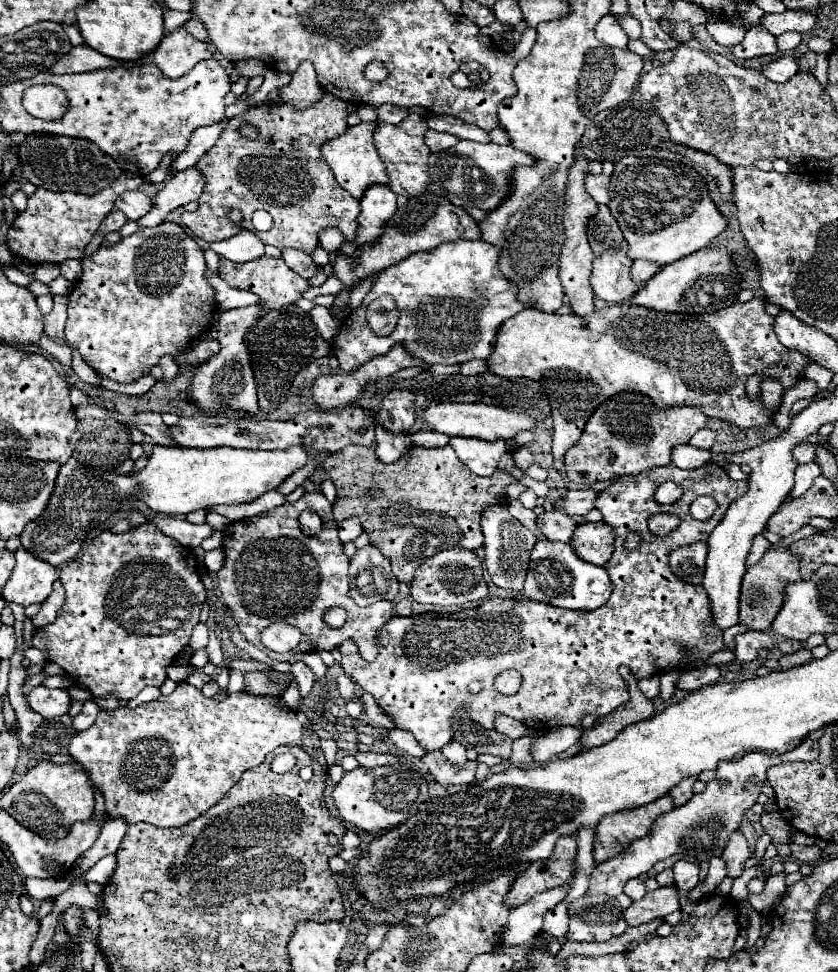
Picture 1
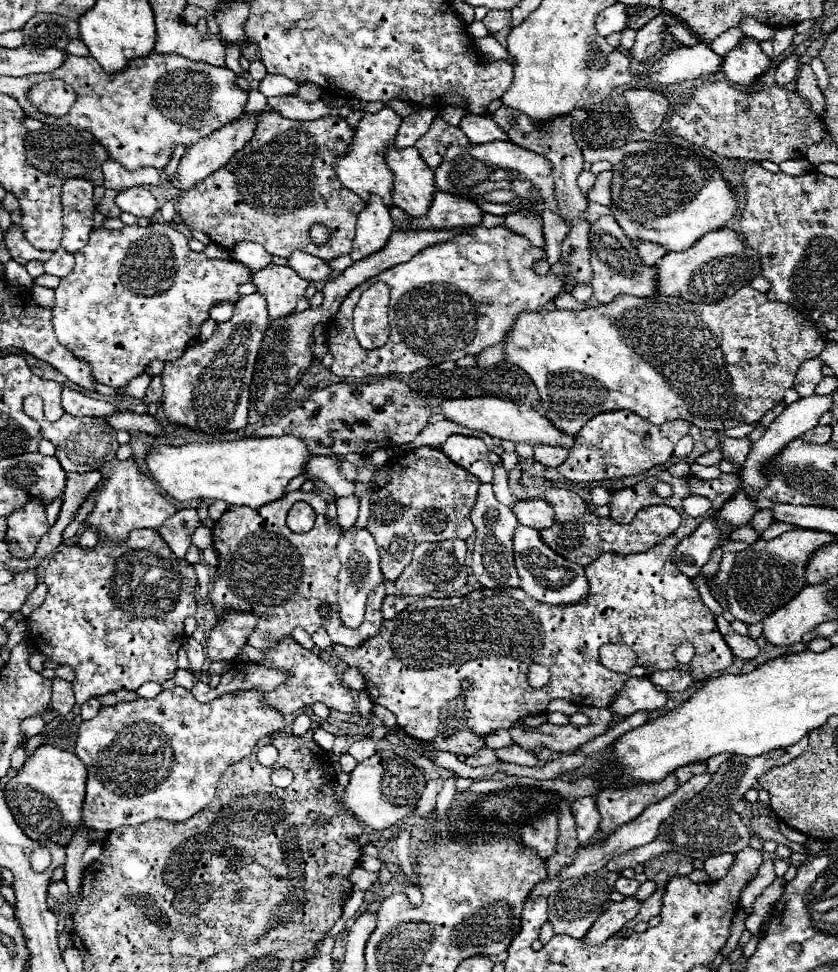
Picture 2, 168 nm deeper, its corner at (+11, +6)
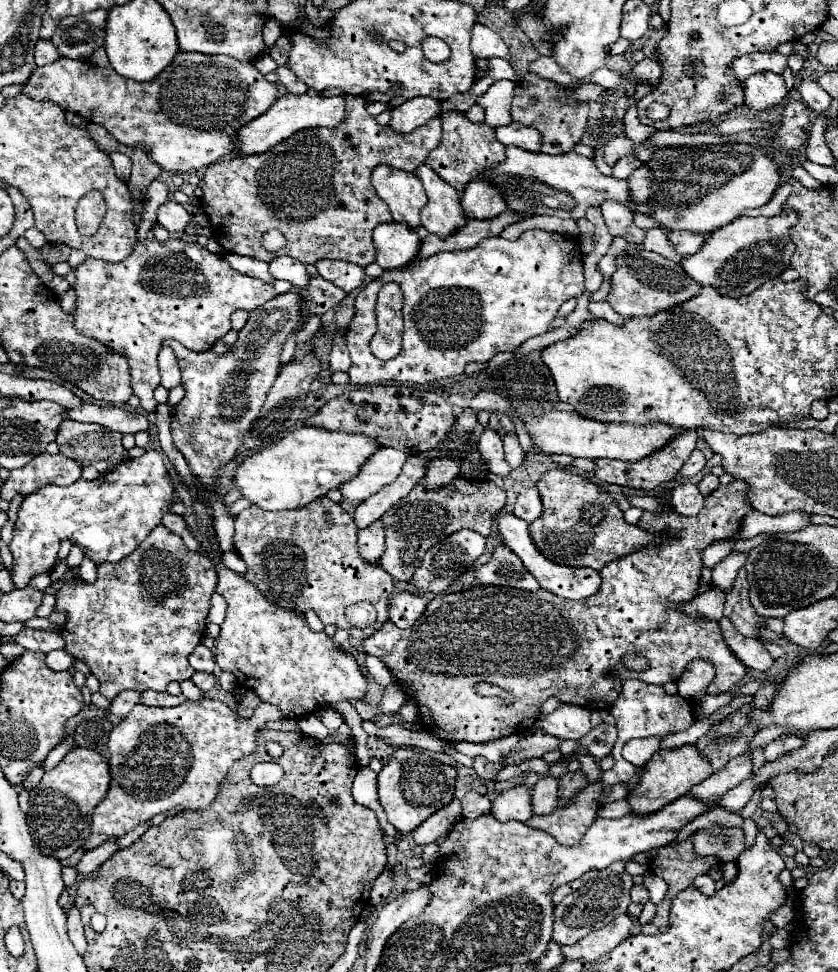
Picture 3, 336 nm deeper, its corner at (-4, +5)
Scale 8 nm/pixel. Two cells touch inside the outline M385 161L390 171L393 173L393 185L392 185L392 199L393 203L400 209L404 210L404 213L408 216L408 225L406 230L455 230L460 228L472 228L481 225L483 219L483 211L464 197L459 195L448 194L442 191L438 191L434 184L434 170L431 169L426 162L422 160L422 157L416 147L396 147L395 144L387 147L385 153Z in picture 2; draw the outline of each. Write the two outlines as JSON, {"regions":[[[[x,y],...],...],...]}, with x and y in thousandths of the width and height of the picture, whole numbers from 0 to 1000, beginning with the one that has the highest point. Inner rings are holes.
{"regions":[[[[468,148],[462,151],[459,166],[469,178],[467,199],[469,209],[481,215],[487,223],[507,221],[516,209],[518,198],[521,197],[518,189],[518,175],[504,165],[501,157],[493,150],[476,152]]],[[[527,197],[518,198],[516,209],[511,218],[501,223],[487,223],[484,237],[543,237],[549,235],[563,235],[574,231],[576,217],[554,203],[548,201],[535,200]]]]}

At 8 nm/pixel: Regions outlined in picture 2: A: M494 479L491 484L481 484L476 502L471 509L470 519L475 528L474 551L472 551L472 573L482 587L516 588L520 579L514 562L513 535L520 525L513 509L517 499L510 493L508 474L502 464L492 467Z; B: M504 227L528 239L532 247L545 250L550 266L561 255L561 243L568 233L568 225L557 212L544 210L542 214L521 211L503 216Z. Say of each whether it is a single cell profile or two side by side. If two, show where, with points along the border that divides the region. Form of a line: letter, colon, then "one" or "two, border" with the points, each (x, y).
A: two, border (491, 484), (493, 495), (512, 510)
B: two, border (541, 214), (543, 232), (545, 249)

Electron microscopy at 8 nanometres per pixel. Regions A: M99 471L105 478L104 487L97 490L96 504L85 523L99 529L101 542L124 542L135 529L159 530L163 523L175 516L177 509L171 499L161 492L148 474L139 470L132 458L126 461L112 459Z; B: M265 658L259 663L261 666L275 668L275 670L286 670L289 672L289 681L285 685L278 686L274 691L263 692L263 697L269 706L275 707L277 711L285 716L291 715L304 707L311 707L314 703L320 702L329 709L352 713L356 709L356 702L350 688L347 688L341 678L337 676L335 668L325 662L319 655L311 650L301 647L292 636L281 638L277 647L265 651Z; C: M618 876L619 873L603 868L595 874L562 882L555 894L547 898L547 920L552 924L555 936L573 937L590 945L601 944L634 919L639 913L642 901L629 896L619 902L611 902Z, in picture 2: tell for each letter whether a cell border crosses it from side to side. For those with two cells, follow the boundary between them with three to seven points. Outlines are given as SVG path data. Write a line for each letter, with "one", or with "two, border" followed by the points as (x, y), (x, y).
A: one
B: one
C: two, border (610, 901), (605, 911), (591, 925), (583, 939)

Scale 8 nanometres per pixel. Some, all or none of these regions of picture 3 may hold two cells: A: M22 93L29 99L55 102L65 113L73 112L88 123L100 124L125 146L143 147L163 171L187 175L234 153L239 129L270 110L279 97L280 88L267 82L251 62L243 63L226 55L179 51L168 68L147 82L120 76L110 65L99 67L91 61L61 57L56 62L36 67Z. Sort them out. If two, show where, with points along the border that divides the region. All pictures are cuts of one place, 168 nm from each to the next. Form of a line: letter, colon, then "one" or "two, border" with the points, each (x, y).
A: one

